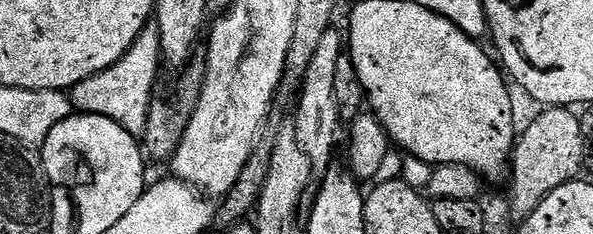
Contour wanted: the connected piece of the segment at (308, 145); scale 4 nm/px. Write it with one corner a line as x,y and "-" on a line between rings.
330,29
324,32
316,53
312,56
312,64
308,64
308,72
302,77
300,89
297,91
298,111
294,114
292,125
294,135
304,148
304,152
310,161
310,169
315,175
321,176
330,169
334,154
334,145
338,142
338,126
342,117
336,104
335,77
336,63
344,53
344,38
337,34
337,29

